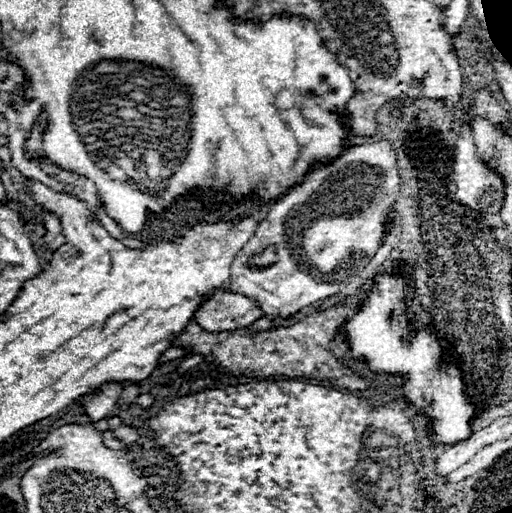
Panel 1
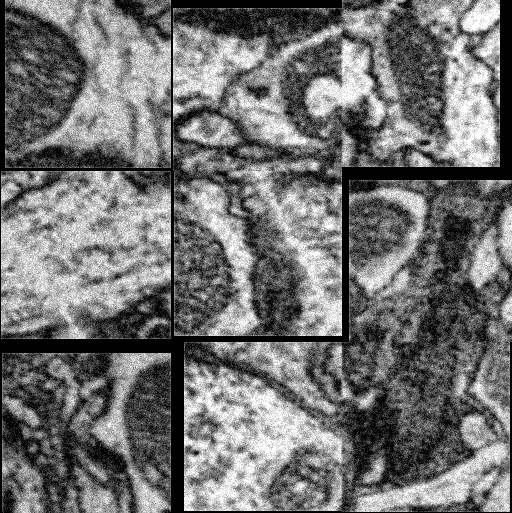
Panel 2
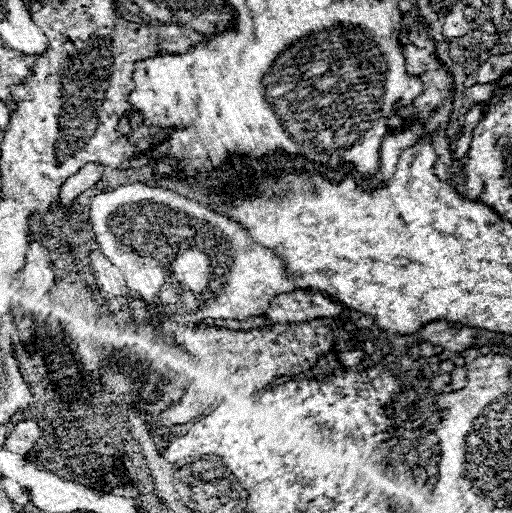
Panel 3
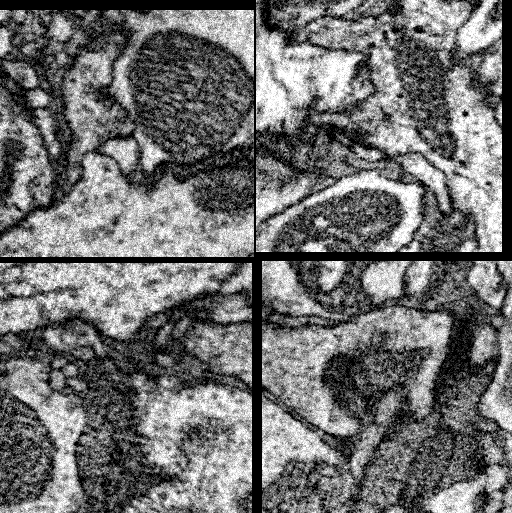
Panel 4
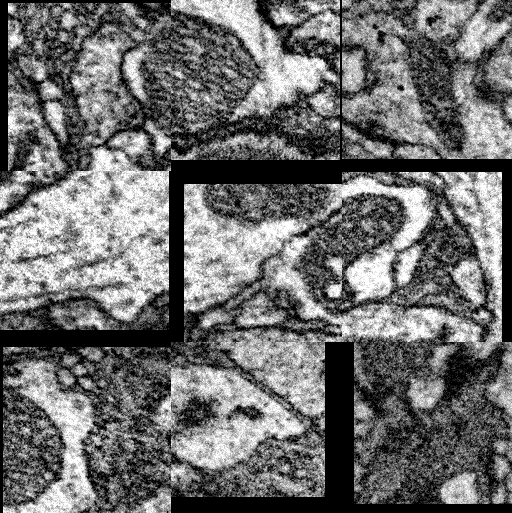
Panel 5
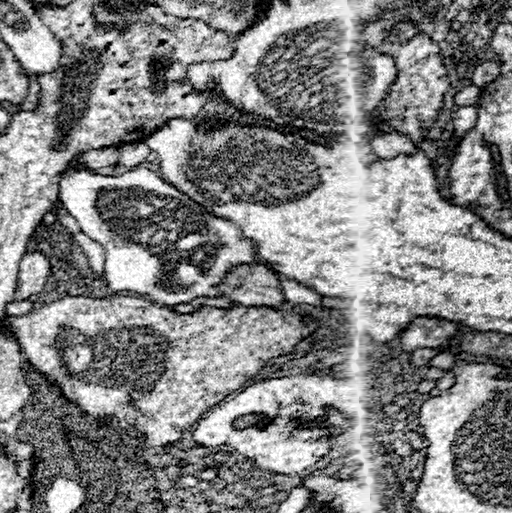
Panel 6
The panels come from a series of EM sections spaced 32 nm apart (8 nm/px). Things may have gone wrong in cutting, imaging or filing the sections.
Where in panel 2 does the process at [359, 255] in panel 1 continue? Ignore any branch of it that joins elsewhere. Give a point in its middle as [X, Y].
[321, 89]

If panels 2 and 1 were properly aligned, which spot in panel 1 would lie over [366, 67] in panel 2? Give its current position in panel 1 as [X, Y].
[313, 45]

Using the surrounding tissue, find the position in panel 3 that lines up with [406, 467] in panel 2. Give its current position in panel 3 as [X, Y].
[90, 471]

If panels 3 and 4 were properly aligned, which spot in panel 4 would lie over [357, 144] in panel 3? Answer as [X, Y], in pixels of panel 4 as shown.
[159, 150]

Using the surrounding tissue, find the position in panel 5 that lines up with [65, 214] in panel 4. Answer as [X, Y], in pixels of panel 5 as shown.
[65, 191]

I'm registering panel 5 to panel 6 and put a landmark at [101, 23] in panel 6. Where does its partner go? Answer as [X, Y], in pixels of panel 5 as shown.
[410, 18]

